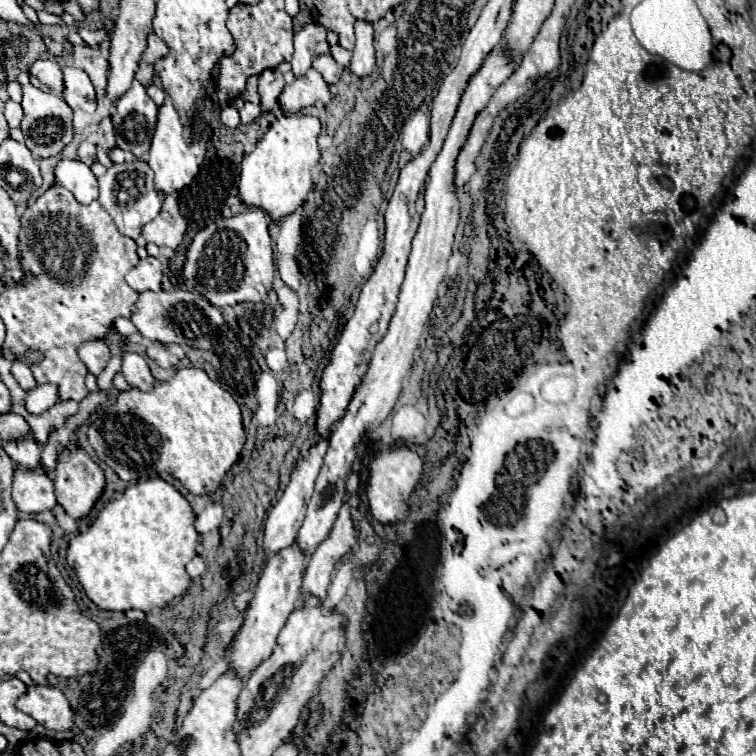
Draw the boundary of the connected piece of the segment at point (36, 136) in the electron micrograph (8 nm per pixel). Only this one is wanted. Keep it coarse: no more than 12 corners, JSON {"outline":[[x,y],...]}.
{"outline":[[24,86],[22,132],[36,158],[72,142],[72,108]]}

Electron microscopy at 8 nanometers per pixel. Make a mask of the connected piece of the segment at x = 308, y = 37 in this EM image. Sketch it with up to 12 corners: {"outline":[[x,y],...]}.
{"outline":[[310,24],[294,36],[292,72],[302,78],[312,66],[322,26]]}

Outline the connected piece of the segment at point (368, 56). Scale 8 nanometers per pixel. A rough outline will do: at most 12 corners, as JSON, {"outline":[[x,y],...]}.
{"outline":[[356,22],[350,70],[366,78],[376,68],[374,30]]}

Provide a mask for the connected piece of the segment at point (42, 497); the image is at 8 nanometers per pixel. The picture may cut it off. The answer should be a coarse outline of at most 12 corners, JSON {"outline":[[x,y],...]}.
{"outline":[[16,470],[12,496],[24,514],[56,506],[44,472]]}

